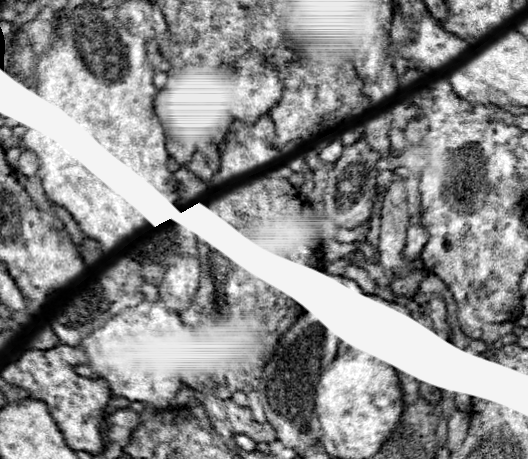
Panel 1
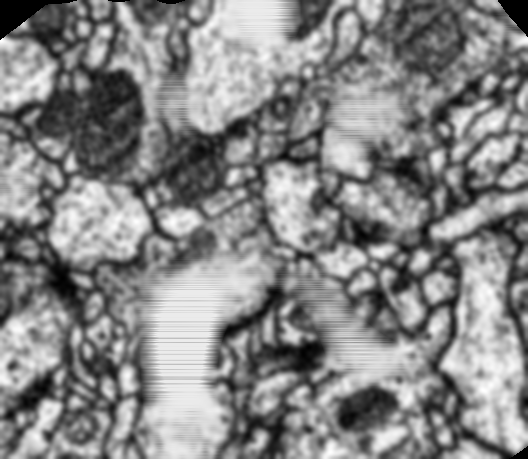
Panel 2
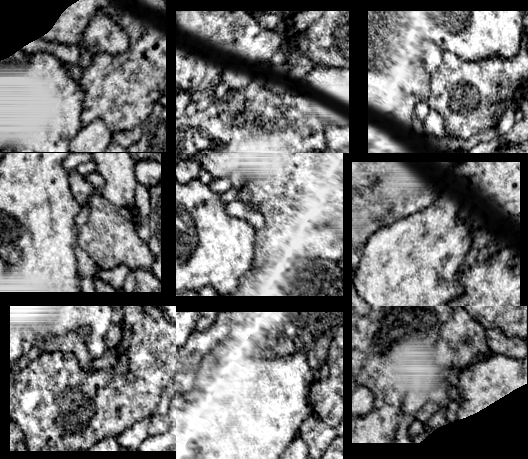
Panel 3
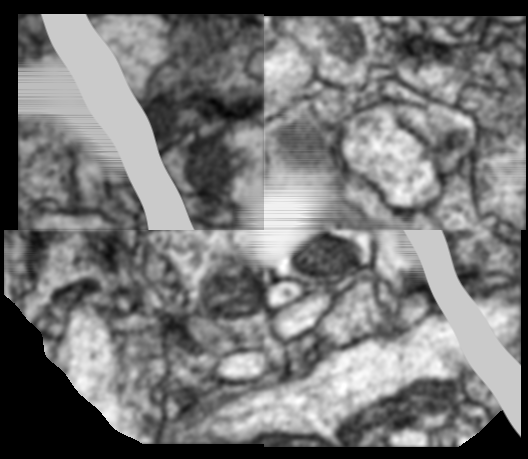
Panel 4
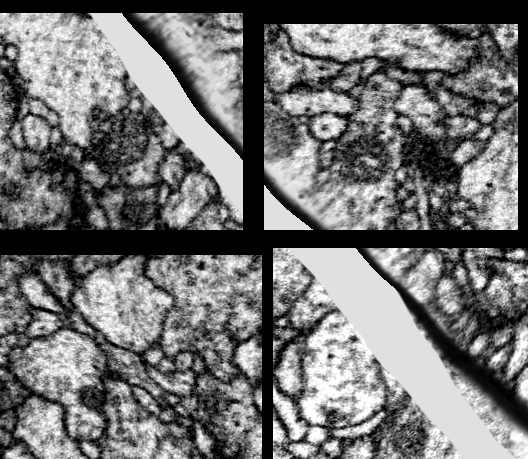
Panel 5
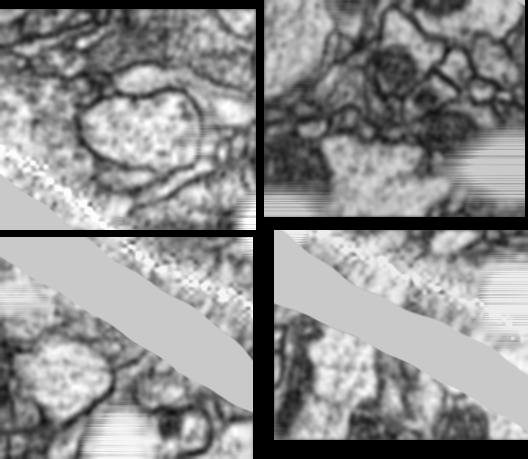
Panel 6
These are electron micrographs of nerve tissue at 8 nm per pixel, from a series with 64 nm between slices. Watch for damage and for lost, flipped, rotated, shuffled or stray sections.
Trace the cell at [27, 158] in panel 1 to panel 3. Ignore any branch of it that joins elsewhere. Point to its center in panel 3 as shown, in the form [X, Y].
[293, 458]

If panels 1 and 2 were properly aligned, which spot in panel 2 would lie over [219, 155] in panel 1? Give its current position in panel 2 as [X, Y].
[285, 153]

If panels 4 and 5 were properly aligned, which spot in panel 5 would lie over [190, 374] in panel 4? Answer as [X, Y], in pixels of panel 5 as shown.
[451, 125]

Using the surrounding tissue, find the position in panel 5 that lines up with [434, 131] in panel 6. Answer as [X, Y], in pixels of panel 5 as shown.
[130, 124]

